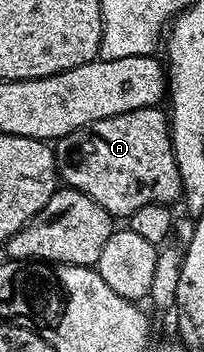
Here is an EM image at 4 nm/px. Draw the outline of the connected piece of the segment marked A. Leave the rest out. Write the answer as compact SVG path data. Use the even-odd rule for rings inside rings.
M162 107L142 108L141 110L133 110L129 114L117 114L113 118L105 118L101 122L93 122L88 128L78 128L71 136L62 136L60 140L54 141L53 151L55 153L55 171L58 179L62 181L66 187L75 188L81 194L85 194L89 198L93 198L93 202L97 202L106 212L110 212L112 217L130 218L137 210L141 210L141 206L149 206L150 204L166 204L174 205L174 200L180 199L183 192L183 183L179 181L179 171L177 170L177 162L175 161L175 152L171 148L171 130L169 127L169 116L166 111L162 112Z

